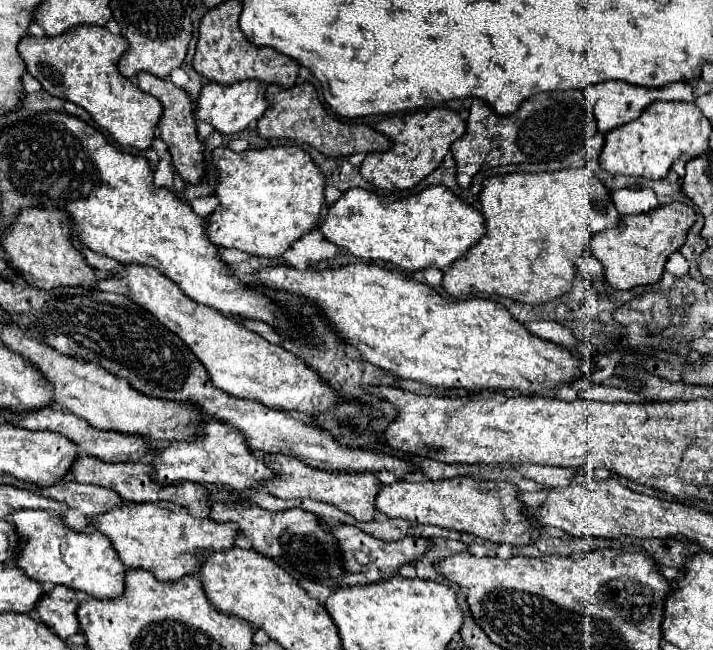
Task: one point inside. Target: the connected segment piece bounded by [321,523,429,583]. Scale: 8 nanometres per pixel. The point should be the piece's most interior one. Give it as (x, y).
(361, 553)

